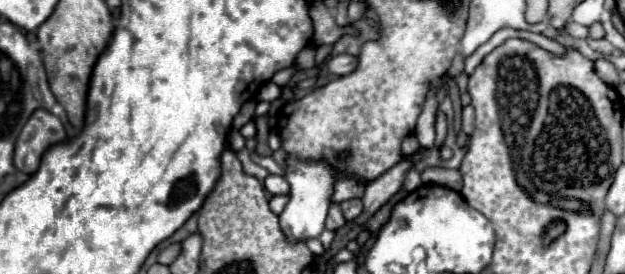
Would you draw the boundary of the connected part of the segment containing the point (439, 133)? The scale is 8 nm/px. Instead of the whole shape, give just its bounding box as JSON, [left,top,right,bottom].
[436,111,448,147]

